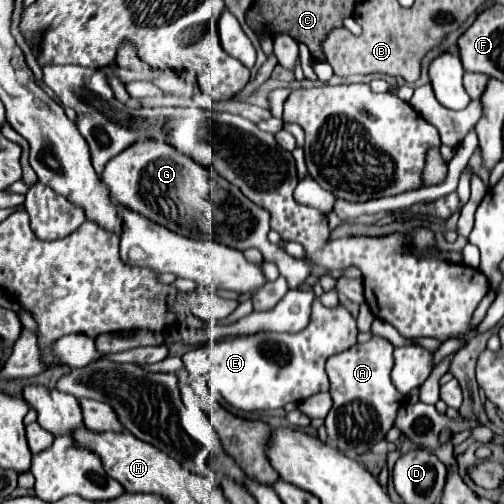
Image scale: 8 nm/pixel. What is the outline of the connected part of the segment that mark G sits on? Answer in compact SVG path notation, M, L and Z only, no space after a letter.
M142 139L138 143L132 143L106 163L102 181L110 189L112 199L174 233L194 239L216 239L218 243L238 251L246 251L250 247L260 249L266 261L274 261L278 265L290 289L300 287L310 275L306 261L286 255L284 249L268 241L266 235L270 229L270 215L264 207L252 203L242 195L238 187L234 187L226 179L220 179L208 167L196 163L166 141Z

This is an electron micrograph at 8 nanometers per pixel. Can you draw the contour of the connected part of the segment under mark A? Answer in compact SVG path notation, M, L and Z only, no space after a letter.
M374 335L368 343L356 343L344 353L336 353L326 361L326 373L330 379L332 409L326 415L328 443L340 449L346 457L360 457L370 451L372 445L380 443L386 433L394 427L396 413L406 397L394 387L390 373L394 367L394 345Z

